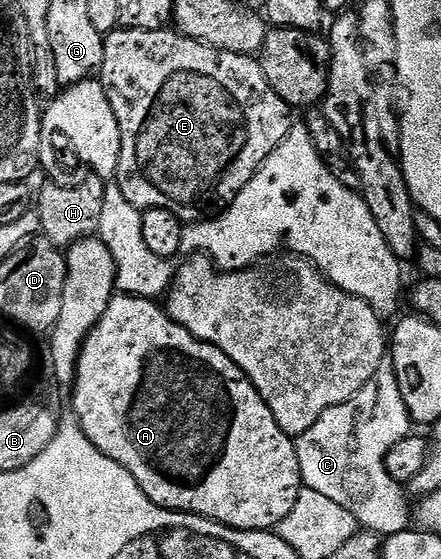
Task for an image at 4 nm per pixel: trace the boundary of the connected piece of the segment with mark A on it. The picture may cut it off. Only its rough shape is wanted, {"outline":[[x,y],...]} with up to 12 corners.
{"outline":[[117,293],[70,387],[154,504],[275,531],[293,435],[242,368]]}

